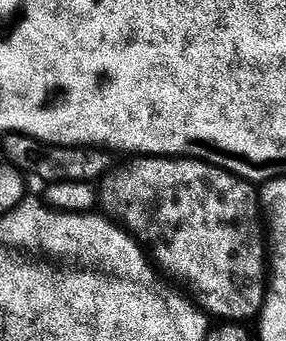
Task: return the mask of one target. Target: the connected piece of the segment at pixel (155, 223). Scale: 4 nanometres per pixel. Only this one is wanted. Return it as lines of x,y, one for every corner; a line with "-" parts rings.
139,157
131,162
135,163
129,164
124,171
108,174
102,180
102,210
149,249
150,258
160,268
163,266
169,274
180,279
188,287
186,290
193,296
194,302
208,316
215,318
216,315
219,321
254,320
263,309
269,282
265,220
256,184
200,159

